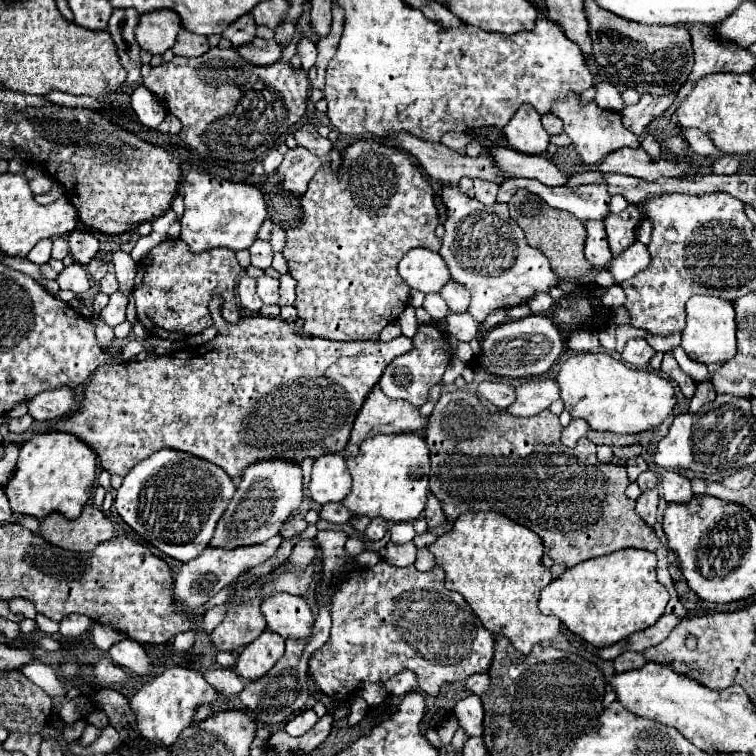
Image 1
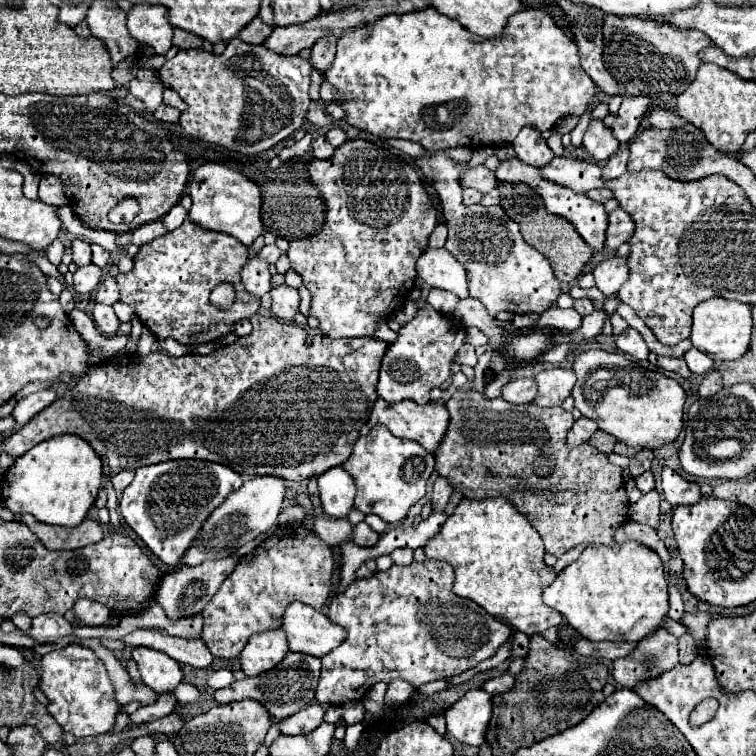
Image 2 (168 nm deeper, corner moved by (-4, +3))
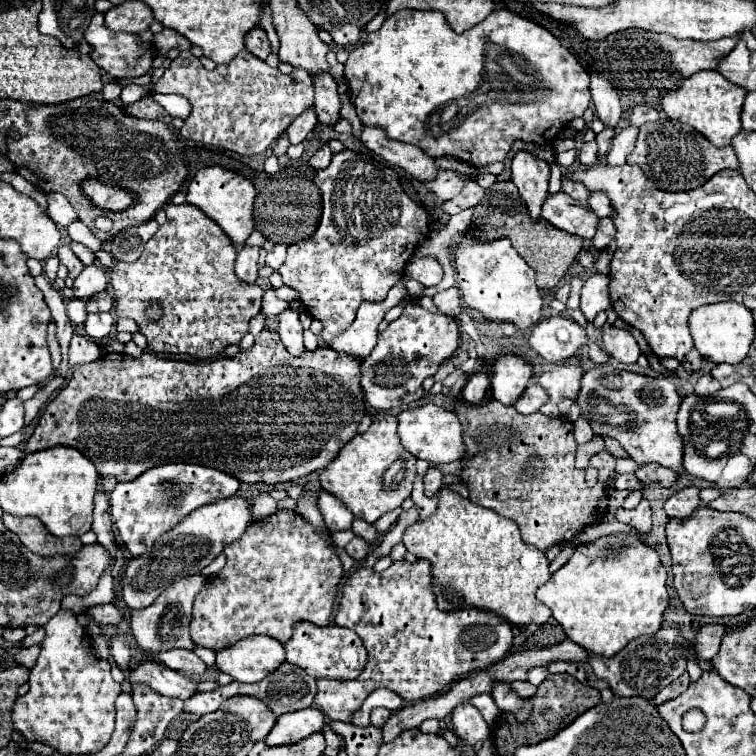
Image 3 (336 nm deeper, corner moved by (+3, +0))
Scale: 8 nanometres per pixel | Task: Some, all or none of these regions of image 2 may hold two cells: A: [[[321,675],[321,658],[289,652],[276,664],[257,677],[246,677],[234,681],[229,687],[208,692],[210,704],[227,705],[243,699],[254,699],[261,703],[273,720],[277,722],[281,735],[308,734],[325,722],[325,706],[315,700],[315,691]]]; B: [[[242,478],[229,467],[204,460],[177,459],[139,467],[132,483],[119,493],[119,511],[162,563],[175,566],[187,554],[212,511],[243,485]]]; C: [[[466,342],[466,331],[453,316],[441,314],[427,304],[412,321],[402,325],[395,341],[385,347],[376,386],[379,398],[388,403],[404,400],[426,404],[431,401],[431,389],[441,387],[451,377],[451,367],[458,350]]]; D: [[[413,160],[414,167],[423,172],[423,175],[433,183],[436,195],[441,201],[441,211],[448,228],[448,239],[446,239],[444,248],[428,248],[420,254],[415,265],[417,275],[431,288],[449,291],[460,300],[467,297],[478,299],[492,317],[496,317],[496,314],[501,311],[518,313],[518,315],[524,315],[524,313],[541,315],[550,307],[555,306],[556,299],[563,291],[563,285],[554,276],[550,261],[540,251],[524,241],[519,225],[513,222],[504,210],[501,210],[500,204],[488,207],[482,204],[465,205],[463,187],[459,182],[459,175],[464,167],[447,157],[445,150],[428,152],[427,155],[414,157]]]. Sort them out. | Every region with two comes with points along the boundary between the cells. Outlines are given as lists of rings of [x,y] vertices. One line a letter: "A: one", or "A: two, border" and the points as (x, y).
A: two, border (315, 701), (295, 712), (276, 721)
B: one
C: one
D: two, border (444, 248), (465, 270), (469, 296)

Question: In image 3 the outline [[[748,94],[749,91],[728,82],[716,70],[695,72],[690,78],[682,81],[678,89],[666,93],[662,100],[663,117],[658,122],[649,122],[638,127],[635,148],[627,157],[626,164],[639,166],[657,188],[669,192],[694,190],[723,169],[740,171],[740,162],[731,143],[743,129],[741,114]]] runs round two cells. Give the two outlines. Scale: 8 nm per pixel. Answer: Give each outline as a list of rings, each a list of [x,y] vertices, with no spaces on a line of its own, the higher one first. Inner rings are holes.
[[[699,70],[682,81],[675,91],[666,93],[662,100],[662,114],[670,120],[689,124],[717,148],[731,146],[733,138],[743,129],[741,114],[749,91],[728,82],[716,70]]]
[[[663,116],[658,122],[638,127],[635,148],[626,164],[637,165],[661,190],[684,192],[694,190],[723,169],[740,171],[740,162],[732,146],[717,148],[689,124]]]

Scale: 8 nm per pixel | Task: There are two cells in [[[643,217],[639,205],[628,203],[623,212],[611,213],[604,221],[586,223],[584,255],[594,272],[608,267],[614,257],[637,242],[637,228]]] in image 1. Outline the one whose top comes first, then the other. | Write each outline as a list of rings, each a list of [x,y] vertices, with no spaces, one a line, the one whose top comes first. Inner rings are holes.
[[[629,204],[623,212],[611,213],[604,219],[605,232],[613,256],[620,255],[637,242],[637,228],[644,211],[639,205]]]
[[[603,221],[588,222],[585,225],[587,236],[585,239],[584,255],[588,263],[593,266],[594,272],[609,266],[613,256],[607,240]]]

